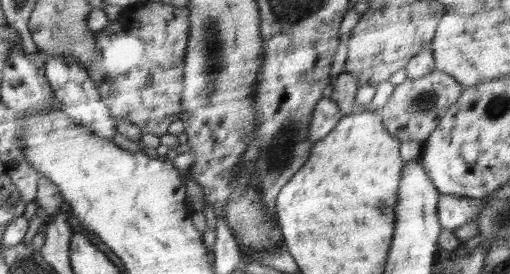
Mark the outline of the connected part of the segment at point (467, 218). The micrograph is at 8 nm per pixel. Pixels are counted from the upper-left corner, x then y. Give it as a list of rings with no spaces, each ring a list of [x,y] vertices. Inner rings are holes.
[[[455,194],[439,195],[437,213],[442,228],[455,231],[475,220],[487,199],[488,195],[483,198],[458,197]]]

